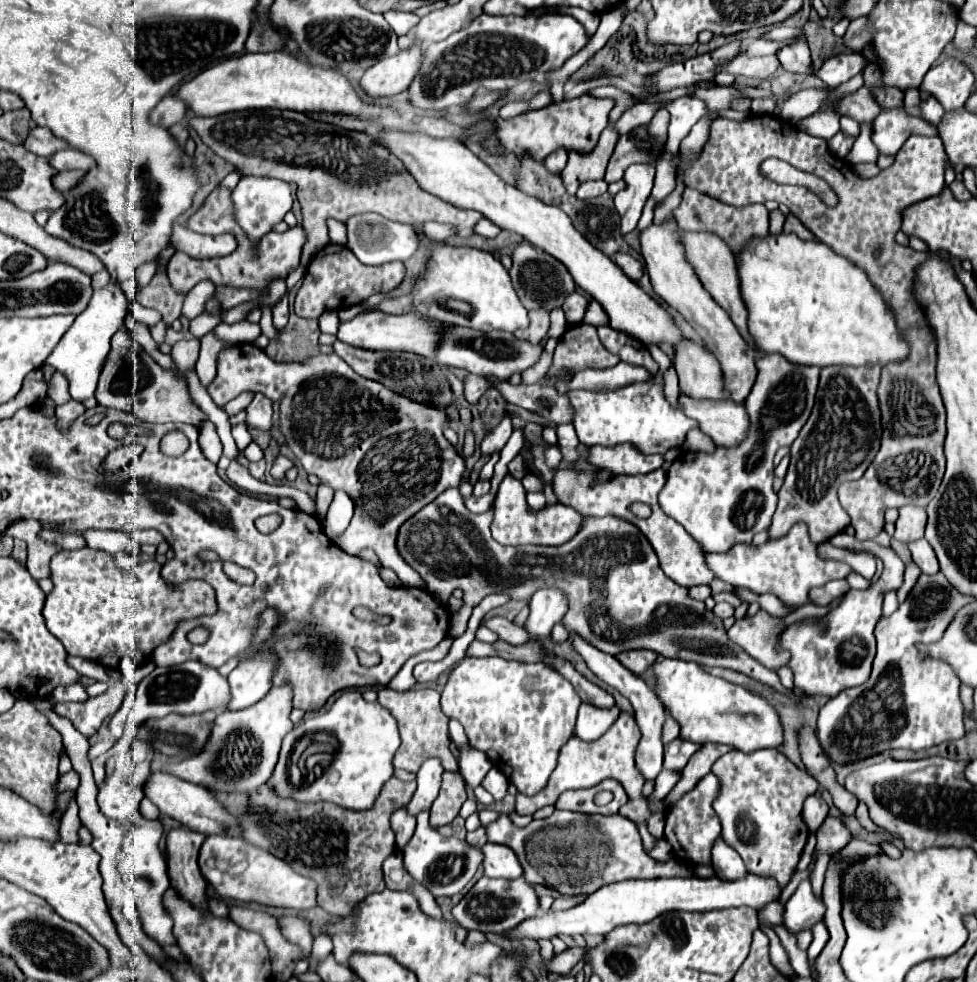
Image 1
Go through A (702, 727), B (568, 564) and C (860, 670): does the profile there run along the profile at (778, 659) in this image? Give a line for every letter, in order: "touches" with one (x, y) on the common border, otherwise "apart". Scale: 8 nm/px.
A: apart
B: touches (747, 652)
C: touches (782, 651)

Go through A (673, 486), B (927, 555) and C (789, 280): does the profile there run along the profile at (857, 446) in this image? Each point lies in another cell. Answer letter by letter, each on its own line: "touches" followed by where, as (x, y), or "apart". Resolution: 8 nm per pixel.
A: touches (811, 410)
B: apart
C: touches (851, 365)

